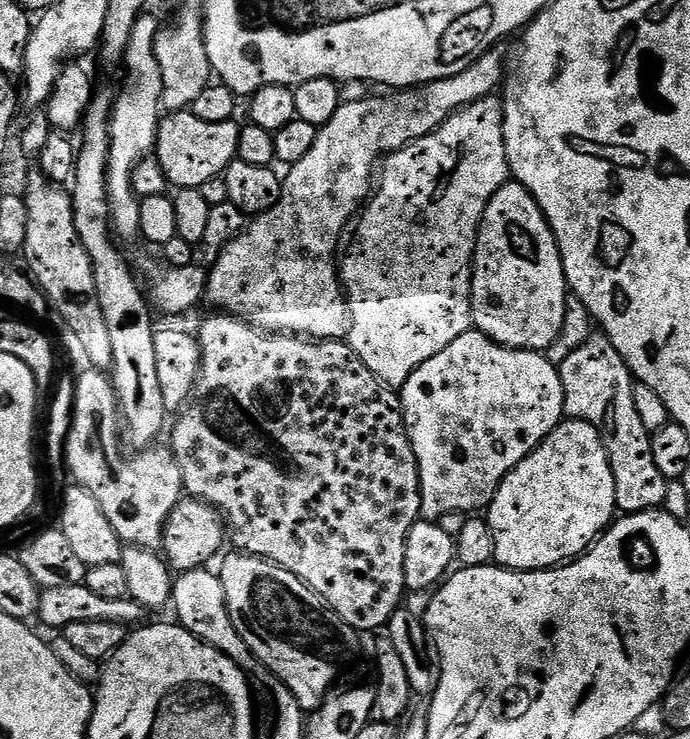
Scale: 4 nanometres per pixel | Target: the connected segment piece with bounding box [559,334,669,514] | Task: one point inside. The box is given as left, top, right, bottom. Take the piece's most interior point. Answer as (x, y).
(598, 387)

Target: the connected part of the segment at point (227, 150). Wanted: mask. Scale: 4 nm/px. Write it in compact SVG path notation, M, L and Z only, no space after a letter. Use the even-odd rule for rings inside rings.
M190 110L169 111L156 129L154 155L162 166L173 189L200 188L202 182L223 176L224 171L238 157L238 138L241 125L235 119L226 122L202 122Z

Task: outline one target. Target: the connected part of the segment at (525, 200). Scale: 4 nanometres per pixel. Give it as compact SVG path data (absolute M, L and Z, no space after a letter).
M515 182L503 184L494 194L494 198L490 198L480 223L480 232L476 235L476 255L472 257L472 323L475 331L486 334L493 342L507 348L525 348L531 352L544 352L555 342L563 328L563 322L567 316L569 297L570 289L568 280L564 276L560 247L556 241L556 236L552 232L552 227L548 224L548 219L544 217L544 212L538 206L536 199L522 185Z

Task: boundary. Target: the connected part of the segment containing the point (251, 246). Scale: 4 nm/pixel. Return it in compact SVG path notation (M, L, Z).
M489 50L483 52L469 68L453 76L447 76L441 80L430 82L429 84L418 84L414 88L392 90L384 94L388 96L370 94L358 102L341 103L339 110L334 114L334 118L330 118L330 122L319 125L316 137L314 138L314 146L310 146L310 151L307 152L306 158L302 158L302 162L291 165L291 167L287 169L288 176L286 172L286 175L283 177L284 189L276 205L272 207L269 212L264 212L261 216L255 217L243 231L233 236L232 239L224 245L224 251L220 253L219 258L207 269L207 303L212 303L213 306L216 307L213 309L219 310L221 313L236 316L240 320L245 320L248 324L252 324L260 329L261 332L267 332L269 334L291 334L294 336L311 338L313 340L344 340L352 325L352 315L350 314L348 298L344 294L344 286L340 279L338 264L335 259L332 261L332 255L335 254L336 247L340 244L340 235L343 234L344 227L346 227L348 223L350 223L349 225L353 223L354 217L361 211L362 205L371 197L374 191L374 177L378 172L378 165L389 154L398 152L401 148L412 143L412 141L433 132L435 128L440 127L445 120L449 120L449 118L456 112L459 112L461 108L468 108L474 102L484 100L486 97L493 95L493 93L503 85L505 79L506 64L504 68L503 54L500 53L500 50Z

